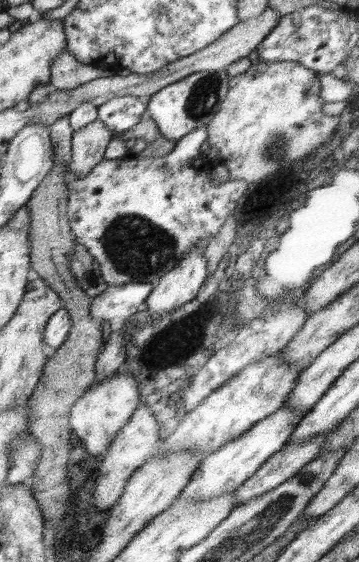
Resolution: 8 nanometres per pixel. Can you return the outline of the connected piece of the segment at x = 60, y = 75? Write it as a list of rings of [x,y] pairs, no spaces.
[[[68,46],[64,47],[62,55],[56,57],[50,69],[49,84],[53,90],[62,91],[70,91],[96,78],[107,78],[116,74],[105,67],[78,63],[76,57],[68,51]]]

